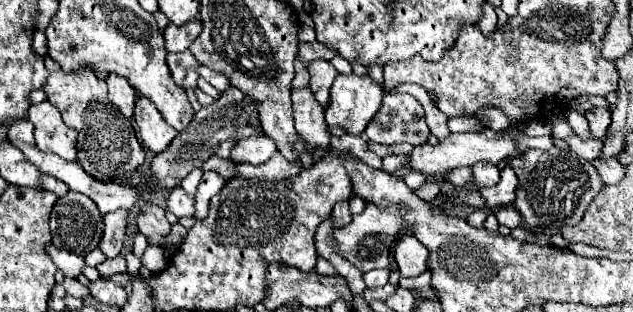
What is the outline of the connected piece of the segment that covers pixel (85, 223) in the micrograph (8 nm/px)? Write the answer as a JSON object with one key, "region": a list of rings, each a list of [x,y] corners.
{"region":[[[68,191],[64,197],[60,197],[50,213],[50,233],[52,233],[52,245],[64,251],[72,251],[80,257],[86,257],[86,253],[94,251],[100,243],[100,235],[104,233],[104,219],[92,199],[86,195],[80,195],[76,191]]]}

